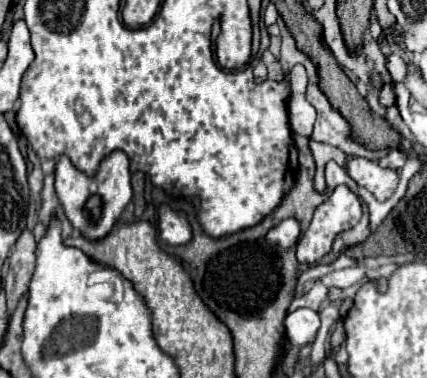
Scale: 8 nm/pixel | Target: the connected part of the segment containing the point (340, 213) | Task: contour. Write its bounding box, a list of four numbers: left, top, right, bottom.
[297,192,361,264]

